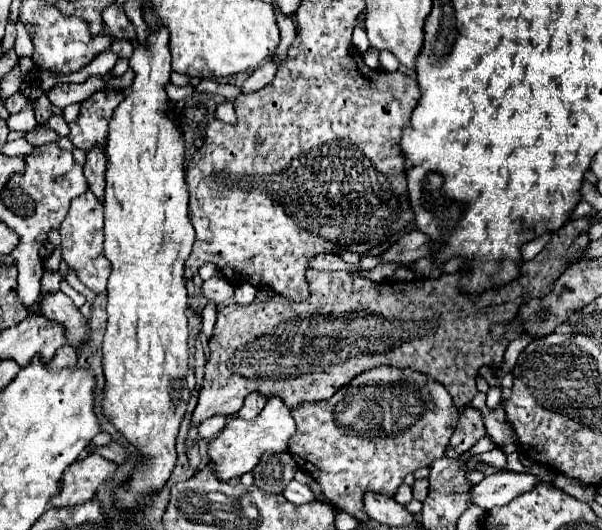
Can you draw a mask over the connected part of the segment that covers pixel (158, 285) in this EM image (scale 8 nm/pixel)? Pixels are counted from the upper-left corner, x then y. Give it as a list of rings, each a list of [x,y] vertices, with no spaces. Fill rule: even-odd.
[[[148,27],[148,39],[146,45],[138,45],[134,49],[134,55],[130,57],[130,69],[136,73],[134,75],[134,83],[124,91],[124,101],[118,105],[118,109],[114,109],[114,115],[110,119],[110,131],[108,131],[108,145],[106,145],[106,195],[104,195],[104,255],[106,259],[112,263],[112,275],[108,279],[108,287],[106,287],[106,295],[108,295],[108,327],[104,333],[104,345],[102,345],[102,355],[104,355],[104,377],[106,377],[106,389],[104,389],[104,401],[102,401],[102,411],[108,419],[112,419],[112,423],[116,425],[116,429],[132,443],[140,449],[140,455],[146,457],[148,461],[142,463],[140,469],[134,471],[130,485],[126,487],[126,491],[122,491],[116,497],[116,509],[120,511],[134,511],[140,503],[140,497],[152,491],[160,491],[164,487],[164,483],[168,481],[174,461],[176,461],[176,451],[174,451],[174,441],[178,435],[178,427],[180,421],[186,413],[186,405],[188,405],[188,393],[190,389],[186,387],[186,367],[188,367],[188,319],[186,319],[186,309],[188,309],[188,289],[186,289],[186,277],[184,277],[184,263],[190,257],[192,245],[194,245],[194,227],[190,223],[188,217],[188,187],[186,187],[186,145],[184,145],[184,133],[182,127],[178,123],[178,115],[176,115],[176,103],[168,97],[166,93],[166,85],[170,83],[170,73],[172,73],[172,65],[170,65],[170,51],[168,51],[168,29],[160,27],[160,29],[150,29]]]

